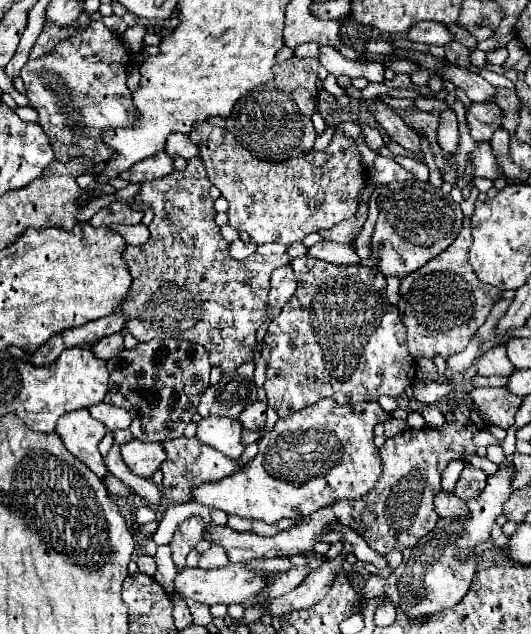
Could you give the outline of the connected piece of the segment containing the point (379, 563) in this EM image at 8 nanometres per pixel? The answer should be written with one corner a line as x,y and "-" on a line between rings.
336,524
336,528
332,528
332,530
338,532
338,534
342,534
342,542
348,542
348,544
354,548
354,554
356,554
358,560
370,562
370,564
374,564
376,568
388,568
386,558
380,556
378,552
374,552
374,550
366,544
366,540
364,540
362,536
358,536
352,528
348,528
348,526
338,526
338,524

